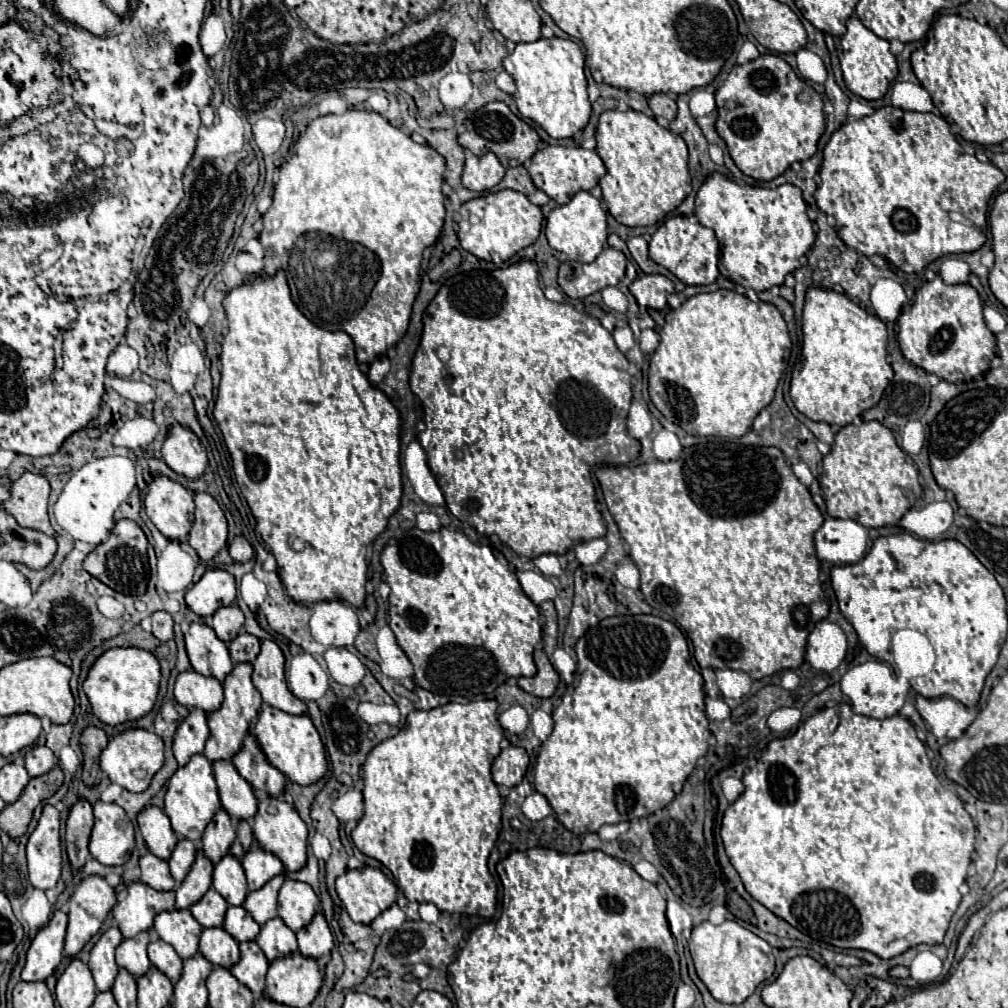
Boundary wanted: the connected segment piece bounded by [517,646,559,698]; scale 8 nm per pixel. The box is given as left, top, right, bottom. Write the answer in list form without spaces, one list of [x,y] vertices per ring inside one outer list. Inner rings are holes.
[[[539,646],[535,650],[535,664],[537,664],[537,674],[531,678],[517,678],[517,684],[527,694],[533,694],[537,698],[549,698],[559,684],[559,674],[555,672],[555,668],[551,666],[543,648],[539,648]]]

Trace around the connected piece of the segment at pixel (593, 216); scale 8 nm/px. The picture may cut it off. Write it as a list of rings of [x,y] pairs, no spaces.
[[[577,192],[567,204],[551,210],[545,226],[545,236],[551,248],[567,254],[569,260],[579,262],[595,260],[603,250],[603,244],[607,242],[607,216],[601,208],[601,202],[593,198],[589,192]]]

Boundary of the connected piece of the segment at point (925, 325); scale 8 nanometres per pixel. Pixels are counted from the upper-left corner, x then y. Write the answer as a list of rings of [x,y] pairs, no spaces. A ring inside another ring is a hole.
[[[935,276],[935,280],[923,284],[913,298],[913,304],[901,312],[901,316],[897,318],[897,326],[899,326],[899,348],[903,352],[903,356],[907,360],[911,360],[915,366],[923,368],[929,374],[939,376],[941,380],[947,382],[967,382],[973,380],[975,376],[983,374],[985,370],[989,370],[991,360],[995,356],[995,336],[993,332],[985,326],[983,320],[983,306],[981,306],[981,298],[977,294],[977,290],[971,284],[943,284],[943,280],[939,276]],[[945,298],[951,302],[951,308],[945,310],[941,308],[939,300]]]

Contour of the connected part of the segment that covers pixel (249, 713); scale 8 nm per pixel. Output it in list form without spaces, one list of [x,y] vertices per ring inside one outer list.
[[[235,662],[233,670],[223,680],[225,700],[223,700],[219,710],[215,710],[207,716],[207,724],[209,724],[211,734],[209,734],[209,740],[205,746],[205,758],[211,762],[221,760],[221,758],[231,758],[241,748],[241,740],[249,732],[251,722],[255,720],[255,716],[261,708],[263,700],[261,700],[259,690],[251,682],[251,672],[253,672],[253,666],[249,662]]]

